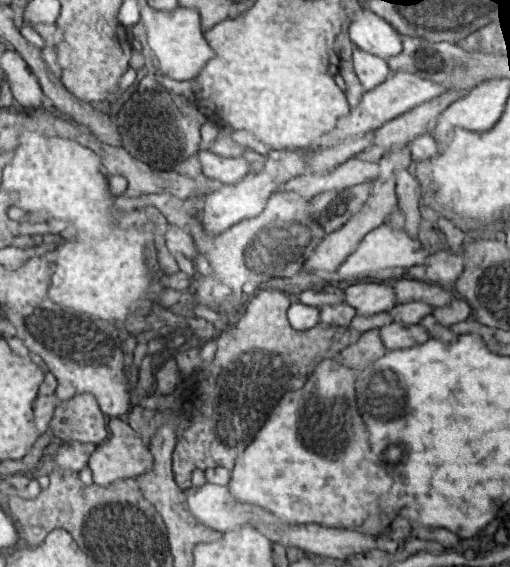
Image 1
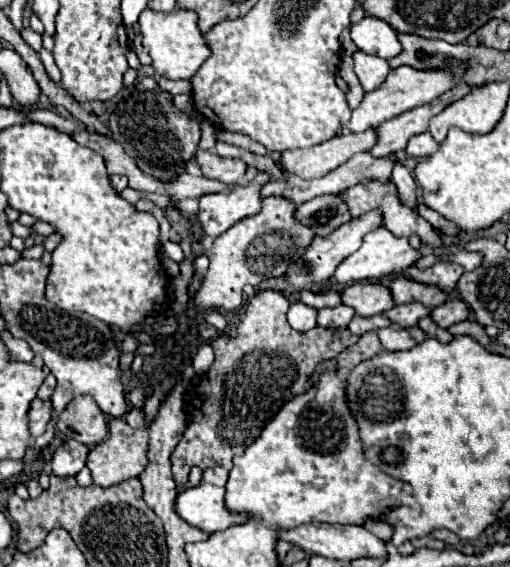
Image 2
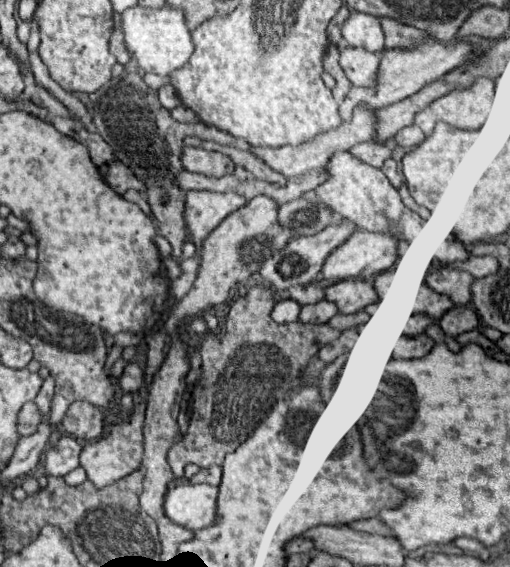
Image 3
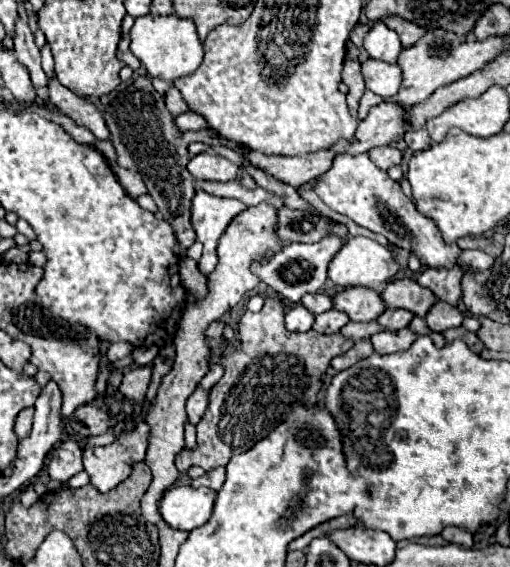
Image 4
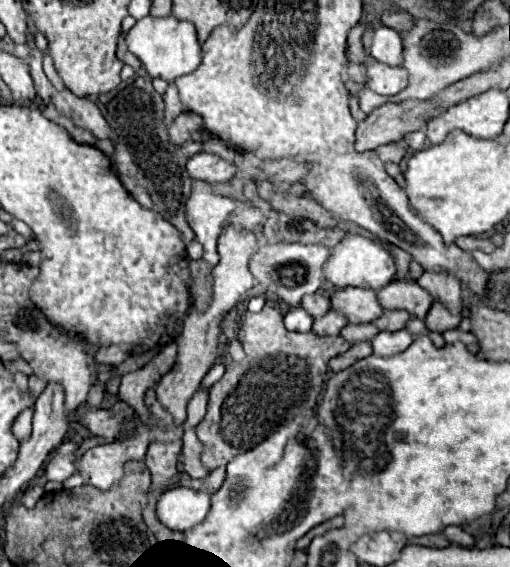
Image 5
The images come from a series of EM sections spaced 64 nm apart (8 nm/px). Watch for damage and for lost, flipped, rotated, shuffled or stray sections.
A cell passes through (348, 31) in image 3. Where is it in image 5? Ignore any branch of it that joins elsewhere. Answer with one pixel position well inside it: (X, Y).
(387, 48)

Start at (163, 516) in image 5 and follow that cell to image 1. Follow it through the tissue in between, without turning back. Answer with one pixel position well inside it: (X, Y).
(213, 505)

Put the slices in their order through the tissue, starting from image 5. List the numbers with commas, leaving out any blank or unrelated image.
5, 4, 3, 2, 1

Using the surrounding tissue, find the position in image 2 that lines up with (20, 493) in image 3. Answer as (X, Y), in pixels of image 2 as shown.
(27, 496)

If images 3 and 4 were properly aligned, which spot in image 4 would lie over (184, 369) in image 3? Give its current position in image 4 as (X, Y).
(193, 373)

